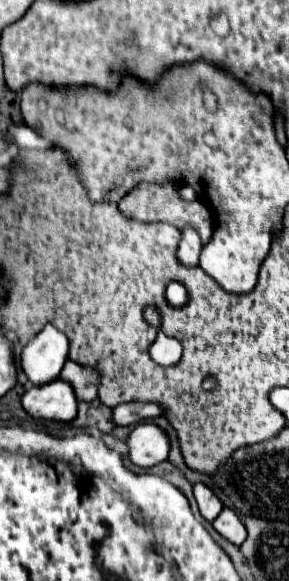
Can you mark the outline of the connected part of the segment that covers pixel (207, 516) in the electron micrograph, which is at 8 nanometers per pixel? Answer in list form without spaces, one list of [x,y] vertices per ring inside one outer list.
[[[195,483],[195,485],[193,485],[193,495],[195,495],[195,501],[197,501],[197,507],[199,507],[201,517],[203,517],[205,521],[213,523],[215,517],[217,517],[217,515],[221,513],[221,509],[223,509],[221,501],[219,501],[219,499],[215,497],[215,493],[213,493],[207,485],[203,485],[203,483]]]

